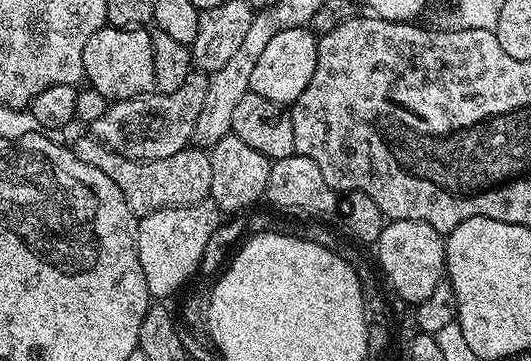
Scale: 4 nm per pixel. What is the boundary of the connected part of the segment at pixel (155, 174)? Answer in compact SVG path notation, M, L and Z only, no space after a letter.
M85 134L77 138L71 149L75 156L82 158L82 162L102 170L102 174L106 174L106 178L122 190L122 198L126 198L130 210L137 217L148 216L163 208L180 208L183 204L196 204L199 200L209 199L212 158L203 148L189 146L178 154L170 154L170 158L131 160L110 150L95 136Z

